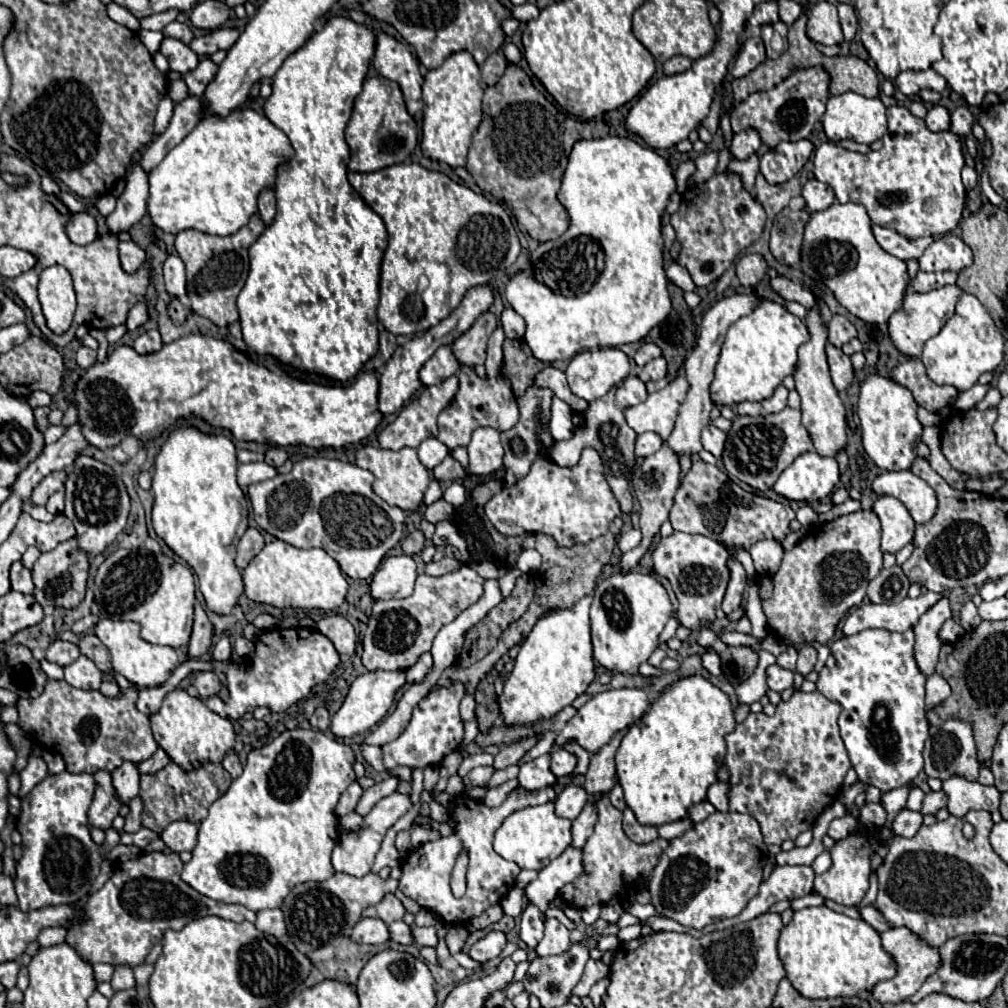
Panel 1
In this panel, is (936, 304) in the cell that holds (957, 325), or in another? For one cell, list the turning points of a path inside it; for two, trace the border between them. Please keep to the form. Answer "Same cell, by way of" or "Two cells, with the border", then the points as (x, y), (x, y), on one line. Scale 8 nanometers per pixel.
Two cells, with the border (920, 358), (925, 343), (931, 337), (938, 335), (939, 331), (945, 326), (945, 323), (955, 315), (955, 309), (962, 292)

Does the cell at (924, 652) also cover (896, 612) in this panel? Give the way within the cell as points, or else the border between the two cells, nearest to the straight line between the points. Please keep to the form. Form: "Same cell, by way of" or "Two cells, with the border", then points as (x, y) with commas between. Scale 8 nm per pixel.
Two cells, with the border (914, 628), (923, 616), (923, 613), (926, 613), (935, 605), (942, 597), (942, 594)

